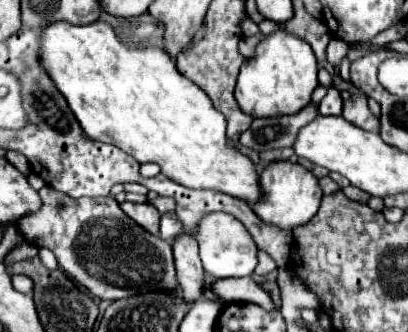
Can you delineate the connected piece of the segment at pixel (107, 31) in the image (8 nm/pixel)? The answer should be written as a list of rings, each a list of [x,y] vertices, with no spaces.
[[[67,21],[51,23],[49,27],[41,29],[41,41],[41,65],[65,95],[87,137],[101,143],[111,143],[135,157],[139,163],[159,163],[161,173],[183,187],[213,189],[245,199],[251,205],[257,203],[261,197],[257,165],[237,149],[229,149],[225,141],[225,117],[213,107],[211,99],[201,91],[201,87],[187,81],[177,71],[173,59],[163,49],[127,47],[115,37],[111,25],[103,21],[89,25],[71,25]]]

